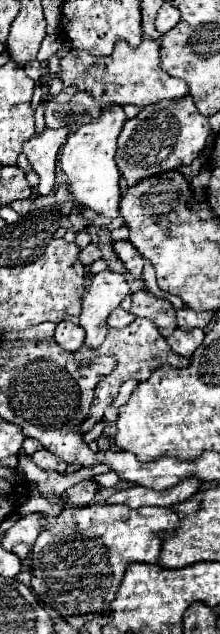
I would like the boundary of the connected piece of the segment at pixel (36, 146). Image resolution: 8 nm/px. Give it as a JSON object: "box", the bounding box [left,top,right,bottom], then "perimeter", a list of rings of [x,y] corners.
{"box":[22,128,66,194],"perimeter":[[[44,128],[40,134],[34,134],[26,144],[22,144],[22,152],[26,154],[30,166],[40,176],[38,194],[50,194],[54,190],[56,178],[56,156],[60,146],[66,142],[66,128]]]}

